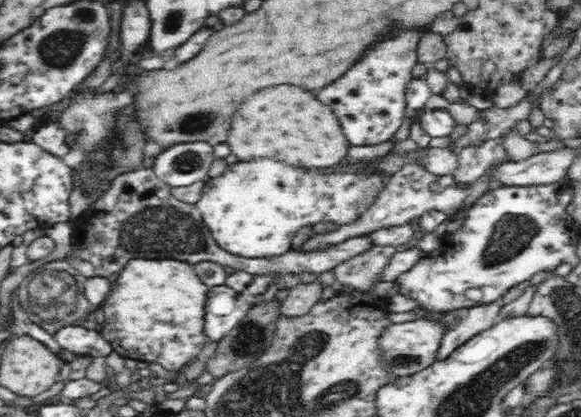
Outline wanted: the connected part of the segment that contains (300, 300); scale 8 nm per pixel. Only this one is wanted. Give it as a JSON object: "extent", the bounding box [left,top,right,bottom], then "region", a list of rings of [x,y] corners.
{"extent":[280,280,325,319],"region":[[[318,280],[311,283],[301,281],[287,290],[287,297],[284,297],[281,302],[280,315],[284,319],[297,319],[297,317],[307,315],[323,297],[325,285]]]}

